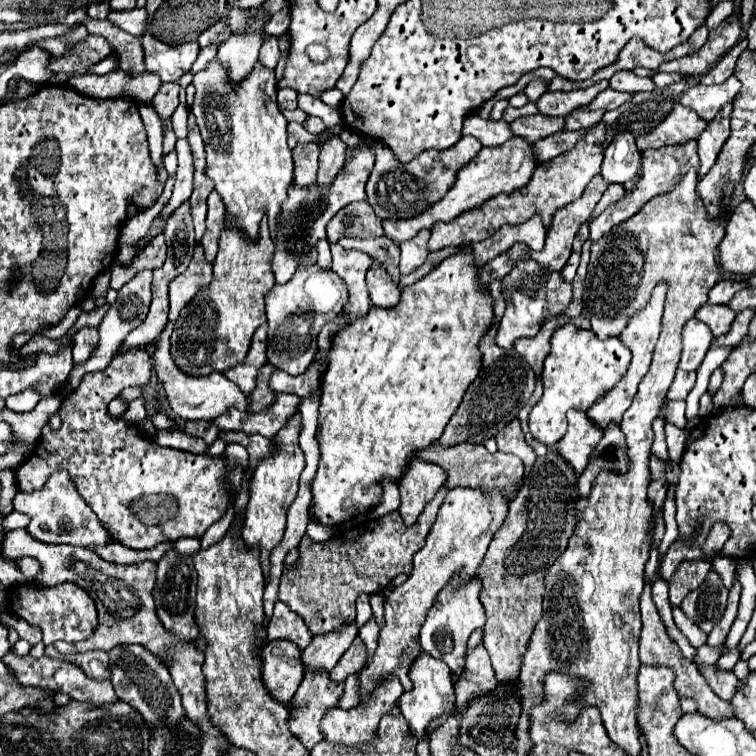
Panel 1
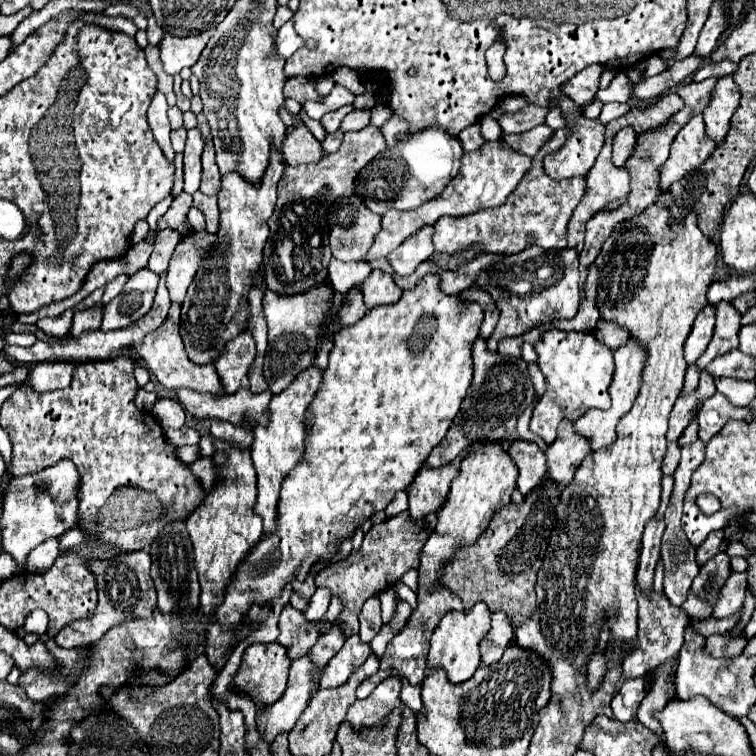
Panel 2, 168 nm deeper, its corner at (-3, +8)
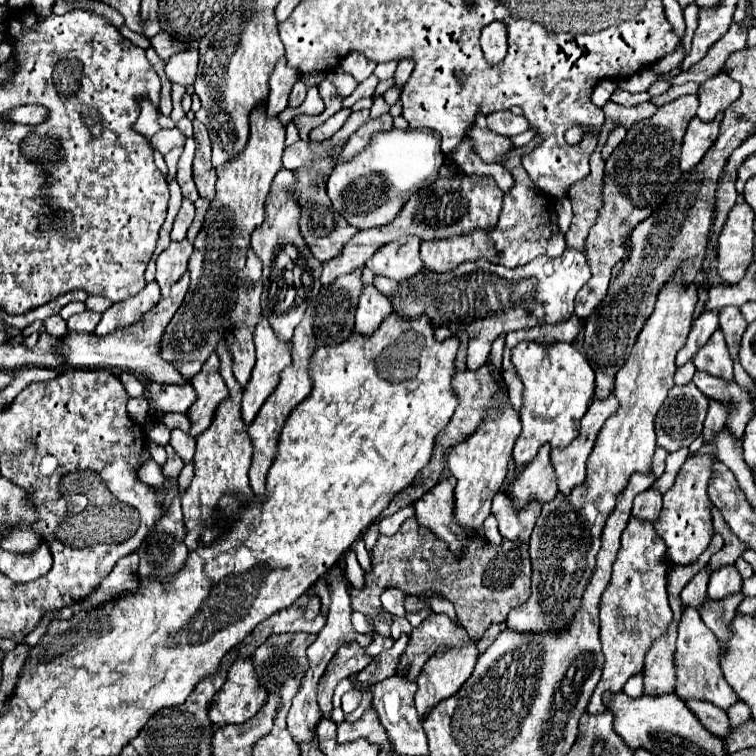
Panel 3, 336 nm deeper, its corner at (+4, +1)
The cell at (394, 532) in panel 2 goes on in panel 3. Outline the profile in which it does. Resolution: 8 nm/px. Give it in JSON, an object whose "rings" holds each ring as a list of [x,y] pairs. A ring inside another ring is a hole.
{"rings":[[[416,519],[402,523],[400,531],[392,537],[380,537],[372,553],[372,573],[366,573],[366,585],[362,591],[352,589],[352,607],[364,615],[370,615],[375,629],[384,637],[390,636],[391,614],[383,612],[380,593],[386,587],[398,587],[410,593],[424,593],[430,589],[440,589],[440,593],[454,603],[460,625],[466,629],[472,641],[492,623],[506,621],[512,607],[518,607],[530,597],[530,555],[528,545],[504,541],[500,547],[490,543],[482,545],[474,539],[464,555],[456,555],[440,541],[432,531],[422,527]]]}

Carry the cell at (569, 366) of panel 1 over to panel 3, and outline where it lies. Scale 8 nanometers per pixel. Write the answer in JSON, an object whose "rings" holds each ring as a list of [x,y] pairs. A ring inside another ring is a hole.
{"rings":[[[518,343],[512,349],[512,365],[520,381],[524,383],[522,399],[522,435],[516,441],[512,459],[516,465],[526,465],[536,451],[550,443],[552,447],[564,449],[578,435],[580,419],[586,413],[594,397],[594,371],[586,357],[574,349],[570,343],[538,345],[538,343]]]}

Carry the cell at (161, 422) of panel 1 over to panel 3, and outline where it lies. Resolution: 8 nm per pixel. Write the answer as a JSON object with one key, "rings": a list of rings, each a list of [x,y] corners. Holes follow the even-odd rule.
{"rings":[[[174,429],[174,431],[172,431],[170,445],[172,445],[174,451],[182,457],[184,463],[192,461],[192,457],[194,457],[194,437],[190,437],[188,433],[184,433],[184,431],[180,431],[180,429]]]}

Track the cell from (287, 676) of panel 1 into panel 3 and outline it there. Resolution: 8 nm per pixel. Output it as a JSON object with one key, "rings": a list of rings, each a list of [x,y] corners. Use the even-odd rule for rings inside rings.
{"rings":[[[236,659],[226,683],[210,703],[208,719],[214,725],[238,725],[254,717],[264,701],[266,691],[256,679],[252,659]]]}

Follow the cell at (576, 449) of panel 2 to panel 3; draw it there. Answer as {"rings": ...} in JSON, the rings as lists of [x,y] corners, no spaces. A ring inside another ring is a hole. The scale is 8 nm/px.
{"rings":[[[550,445],[540,447],[538,455],[524,467],[524,471],[510,479],[502,489],[510,499],[516,511],[522,511],[532,499],[548,503],[556,497],[556,475],[550,463]]]}

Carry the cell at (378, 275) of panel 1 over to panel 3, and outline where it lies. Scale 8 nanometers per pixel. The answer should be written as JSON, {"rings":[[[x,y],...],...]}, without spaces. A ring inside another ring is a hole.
{"rings":[[[366,285],[356,311],[356,333],[372,335],[374,329],[390,315],[388,311],[392,313],[388,299],[374,285]]]}

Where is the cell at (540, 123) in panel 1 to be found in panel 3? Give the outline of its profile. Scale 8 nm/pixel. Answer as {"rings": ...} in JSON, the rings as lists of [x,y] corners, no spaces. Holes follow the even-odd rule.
{"rings":[[[510,111],[490,113],[486,117],[486,121],[488,121],[488,129],[492,129],[498,135],[504,135],[504,137],[514,137],[514,135],[520,135],[528,129],[528,121],[524,117],[512,115]]]}

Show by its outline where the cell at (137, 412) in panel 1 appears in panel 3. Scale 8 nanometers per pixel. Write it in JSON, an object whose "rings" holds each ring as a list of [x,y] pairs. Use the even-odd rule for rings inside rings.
{"rings":[[[137,397],[129,399],[127,403],[127,411],[129,416],[135,423],[143,425],[149,411],[149,401],[145,397]]]}

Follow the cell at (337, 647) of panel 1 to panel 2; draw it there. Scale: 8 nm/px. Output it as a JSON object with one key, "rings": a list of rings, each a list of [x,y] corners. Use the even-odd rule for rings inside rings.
{"rings":[[[309,654],[299,660],[293,660],[289,670],[287,692],[259,718],[257,728],[267,742],[275,740],[279,732],[291,732],[291,728],[303,714],[307,702],[317,692],[323,670],[325,668],[315,668],[315,664],[311,664]]]}

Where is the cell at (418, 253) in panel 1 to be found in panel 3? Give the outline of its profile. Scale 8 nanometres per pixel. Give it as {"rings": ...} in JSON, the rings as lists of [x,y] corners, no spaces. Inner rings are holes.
{"rings":[[[412,235],[400,237],[392,243],[386,243],[384,247],[380,247],[380,251],[376,251],[376,255],[372,255],[372,259],[368,259],[366,267],[374,275],[384,275],[394,281],[402,281],[424,267],[418,251],[420,251],[418,237],[412,237]]]}

